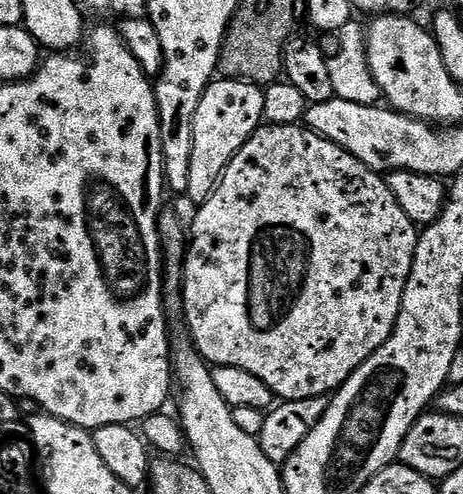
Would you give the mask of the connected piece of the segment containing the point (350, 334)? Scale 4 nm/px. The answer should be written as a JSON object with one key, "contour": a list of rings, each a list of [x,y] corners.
{"contour":[[[263,124],[259,126],[256,133],[246,141],[244,148],[240,148],[240,152],[228,164],[228,168],[222,174],[222,181],[214,189],[213,196],[208,201],[201,203],[197,207],[197,210],[198,215],[195,216],[194,223],[189,223],[188,226],[188,249],[186,251],[186,264],[182,272],[182,314],[184,315],[184,319],[186,318],[187,328],[190,329],[191,339],[189,338],[189,341],[207,363],[214,366],[244,368],[244,372],[252,372],[252,376],[256,376],[256,380],[264,380],[264,384],[268,384],[268,388],[274,394],[275,399],[283,402],[308,400],[309,398],[321,398],[333,395],[334,391],[348,380],[348,376],[352,376],[352,372],[356,372],[356,368],[360,368],[360,364],[364,364],[364,360],[368,360],[368,356],[376,353],[392,336],[394,325],[400,316],[406,281],[412,272],[414,253],[416,252],[420,230],[416,223],[404,212],[404,208],[400,208],[400,204],[396,204],[396,196],[392,196],[389,181],[379,171],[369,170],[363,162],[356,160],[356,156],[352,156],[344,148],[332,144],[332,140],[328,140],[324,136],[306,129],[305,125],[302,124],[297,126],[271,126]]]}

